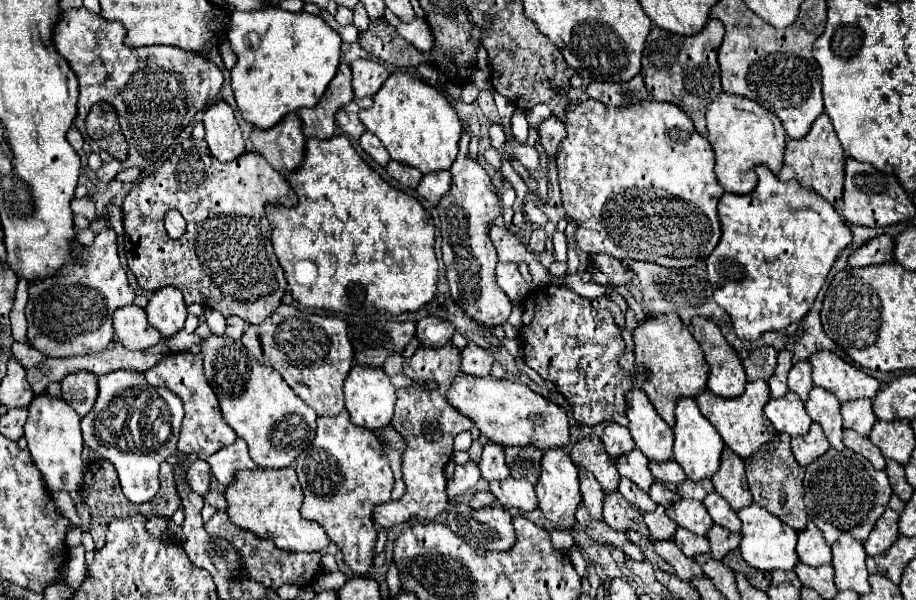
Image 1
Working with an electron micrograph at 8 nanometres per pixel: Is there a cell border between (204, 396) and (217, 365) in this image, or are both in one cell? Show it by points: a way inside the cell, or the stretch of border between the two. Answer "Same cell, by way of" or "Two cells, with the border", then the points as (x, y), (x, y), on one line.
Two cells, with the border (201, 353), (203, 355), (205, 376), (219, 399), (223, 418), (238, 437)

